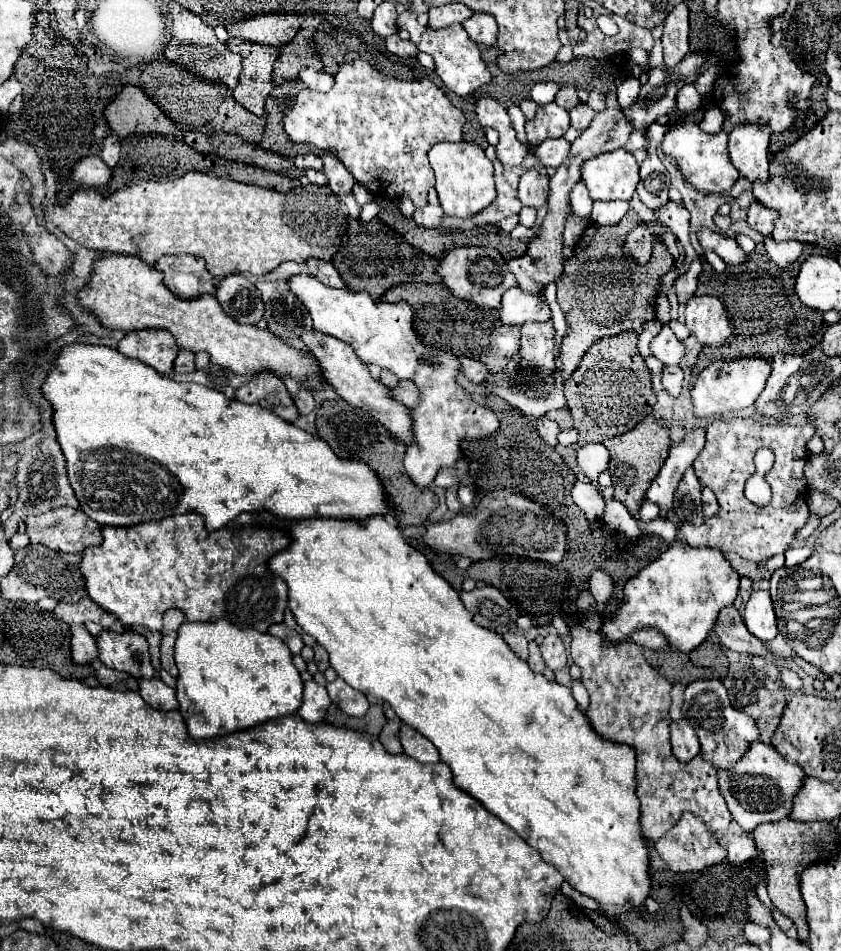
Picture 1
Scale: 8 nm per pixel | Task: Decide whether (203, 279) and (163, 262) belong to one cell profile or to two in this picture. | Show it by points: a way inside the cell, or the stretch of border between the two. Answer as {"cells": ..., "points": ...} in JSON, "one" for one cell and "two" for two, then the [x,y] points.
{"cells":"one","points":[[191,268],[164,265]]}

